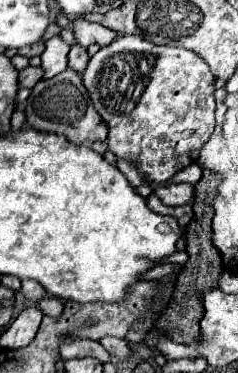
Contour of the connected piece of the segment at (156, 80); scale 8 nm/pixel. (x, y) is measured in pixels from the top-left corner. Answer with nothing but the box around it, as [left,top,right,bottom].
[83,36,215,182]

